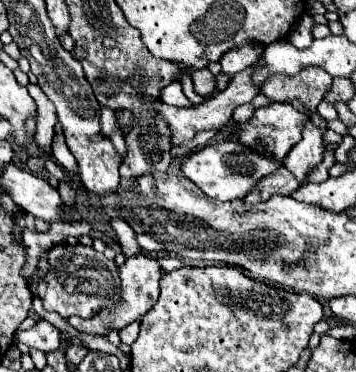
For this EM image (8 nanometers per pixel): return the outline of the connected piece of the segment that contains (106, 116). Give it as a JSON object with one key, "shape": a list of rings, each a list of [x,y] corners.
{"shape":[[[101,106],[100,125],[102,134],[109,137],[117,152],[121,157],[124,157],[127,152],[125,139],[118,128],[118,124],[116,124],[114,111],[109,107]]]}

